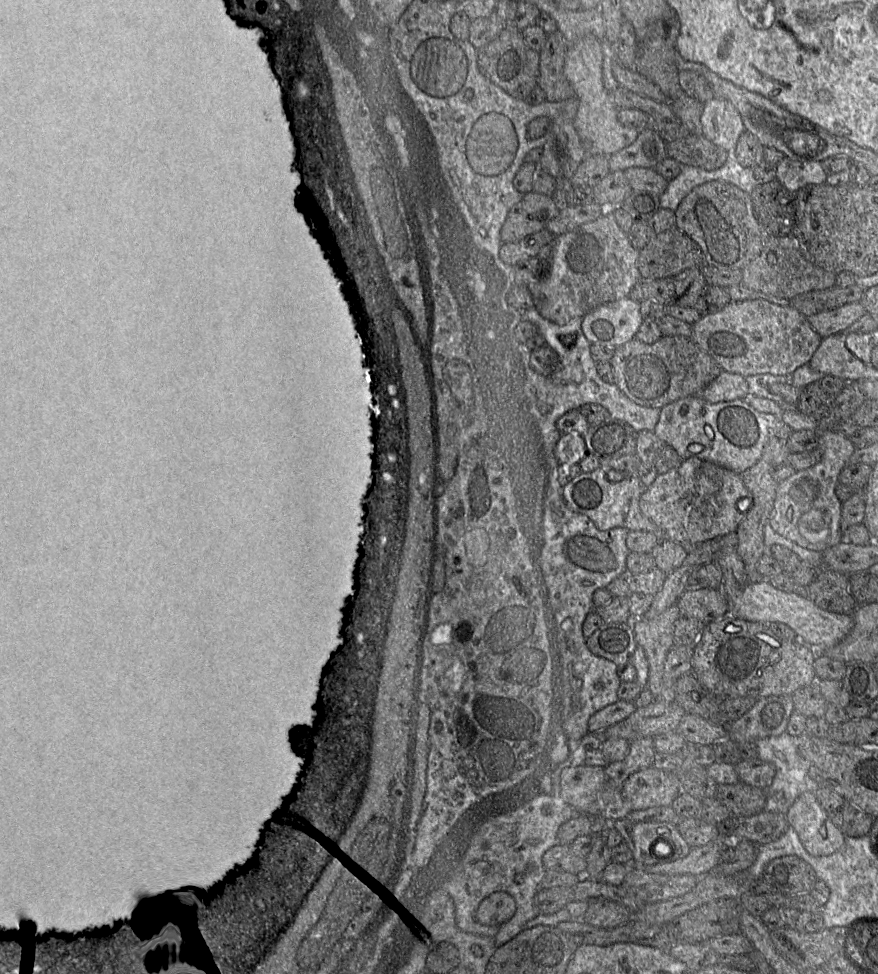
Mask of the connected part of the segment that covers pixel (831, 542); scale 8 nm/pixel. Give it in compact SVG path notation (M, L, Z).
M822 430L819 434L821 460L814 466L796 471L789 478L778 483L774 507L769 523L773 530L803 548L823 552L845 539L841 525L842 503L835 489L839 475L849 463L856 450L852 441L835 430Z

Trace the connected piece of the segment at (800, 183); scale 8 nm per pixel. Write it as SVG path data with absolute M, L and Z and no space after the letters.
M787 157L777 165L776 179L794 193L810 184L827 183L827 175L821 162L797 162Z

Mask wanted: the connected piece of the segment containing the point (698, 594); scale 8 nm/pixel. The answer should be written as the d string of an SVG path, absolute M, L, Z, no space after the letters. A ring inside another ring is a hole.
M687 589L678 599L681 616L708 624L729 614L729 601L722 589Z

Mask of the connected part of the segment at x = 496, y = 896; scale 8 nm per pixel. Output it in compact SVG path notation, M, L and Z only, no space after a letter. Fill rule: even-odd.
M497 891L480 902L475 919L487 926L500 926L511 919L515 911L514 898L507 892Z

